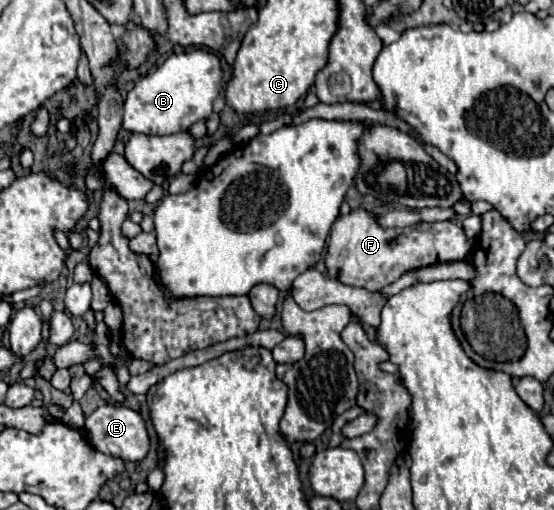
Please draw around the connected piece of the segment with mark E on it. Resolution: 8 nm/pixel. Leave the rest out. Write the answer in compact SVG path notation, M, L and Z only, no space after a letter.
M100 405L92 411L90 417L86 417L86 433L88 433L88 441L92 443L94 449L98 449L100 453L108 453L114 457L120 457L124 461L140 461L146 457L148 449L150 449L150 439L146 433L146 425L144 419L124 407L124 405Z

